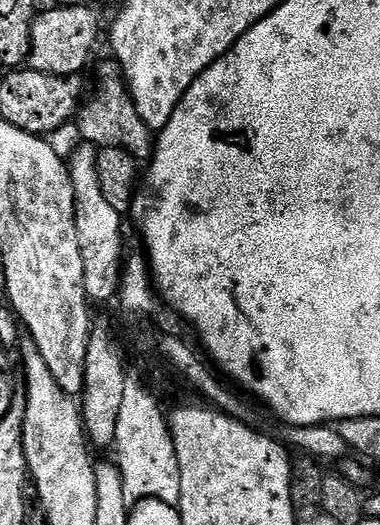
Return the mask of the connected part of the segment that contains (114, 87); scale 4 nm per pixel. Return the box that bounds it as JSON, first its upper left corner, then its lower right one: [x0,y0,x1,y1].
[76,57,155,161]

